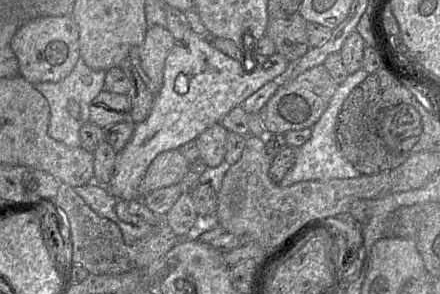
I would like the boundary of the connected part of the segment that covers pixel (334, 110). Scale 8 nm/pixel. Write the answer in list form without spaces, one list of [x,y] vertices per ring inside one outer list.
[[[361,68],[357,72],[348,75],[346,80],[338,85],[330,103],[321,118],[314,124],[310,139],[298,148],[298,156],[293,167],[279,182],[280,186],[287,187],[301,181],[329,181],[331,179],[356,178],[361,173],[342,153],[336,139],[336,125],[342,105],[349,94],[367,77],[368,72]]]

